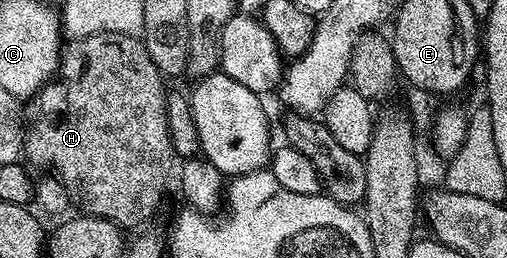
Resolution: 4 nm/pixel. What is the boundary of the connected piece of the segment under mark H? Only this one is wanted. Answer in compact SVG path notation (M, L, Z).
M95 33L94 35L90 35L89 37L77 37L75 39L69 40L67 44L63 46L62 52L60 54L60 67L55 77L52 78L51 81L48 82L47 85L44 86L43 89L40 90L38 94L38 102L40 101L40 105L36 105L31 110L30 108L27 110L26 117L26 157L29 157L30 160L33 161L36 165L49 165L51 172L55 174L55 176L59 177L61 184L66 187L66 191L68 192L69 197L72 198L73 206L82 208L81 210L87 211L91 216L101 217L102 219L106 219L107 221L113 221L114 224L123 227L125 230L132 229L135 230L137 227L135 225L140 225L143 221L148 221L152 217L152 212L155 211L156 208L160 205L160 196L164 193L164 180L168 177L168 164L171 161L174 161L174 154L172 151L172 144L170 143L170 133L168 131L168 124L166 123L166 88L164 89L164 84L166 84L165 78L158 71L158 67L154 67L154 59L150 59L150 55L146 51L146 47L144 46L143 40L139 36L133 35L131 33Z

